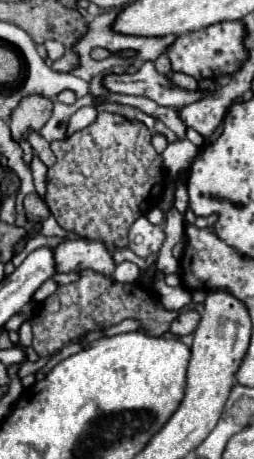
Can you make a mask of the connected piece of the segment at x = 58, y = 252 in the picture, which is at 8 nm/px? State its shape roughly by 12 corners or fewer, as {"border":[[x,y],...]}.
{"border":[[101,241],[53,247],[57,273],[91,269],[111,277],[115,263]]}

